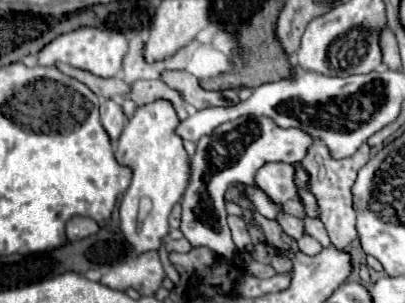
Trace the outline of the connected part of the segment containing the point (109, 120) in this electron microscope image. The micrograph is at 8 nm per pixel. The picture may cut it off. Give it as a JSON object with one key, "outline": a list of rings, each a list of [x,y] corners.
{"outline":[[[105,100],[101,102],[101,124],[105,126],[105,132],[109,134],[111,142],[117,142],[123,126],[125,126],[125,114],[115,100]]]}

